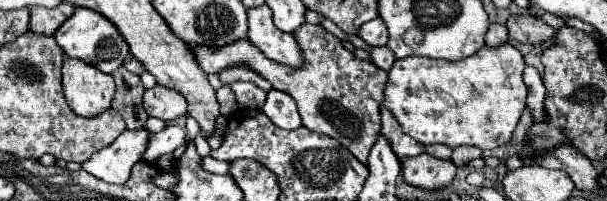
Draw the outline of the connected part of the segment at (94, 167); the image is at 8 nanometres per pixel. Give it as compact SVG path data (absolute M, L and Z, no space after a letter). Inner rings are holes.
M123 131L107 149L93 153L83 169L107 183L125 183L137 161L143 159L149 131Z

